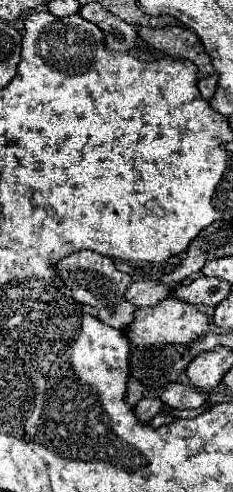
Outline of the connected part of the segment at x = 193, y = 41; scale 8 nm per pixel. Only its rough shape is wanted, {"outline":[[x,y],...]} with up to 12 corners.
{"outline":[[181,26],[139,28],[153,50],[215,72],[201,40]]}

